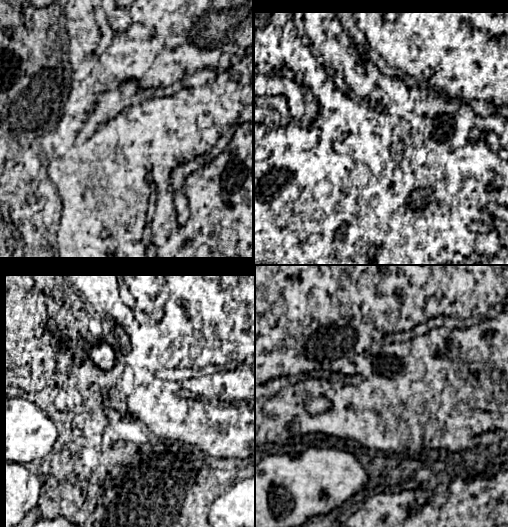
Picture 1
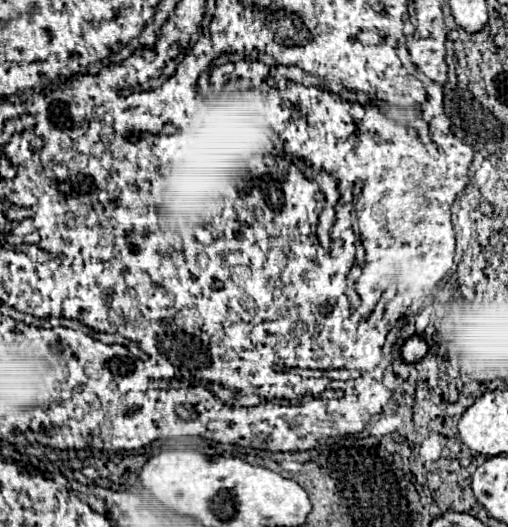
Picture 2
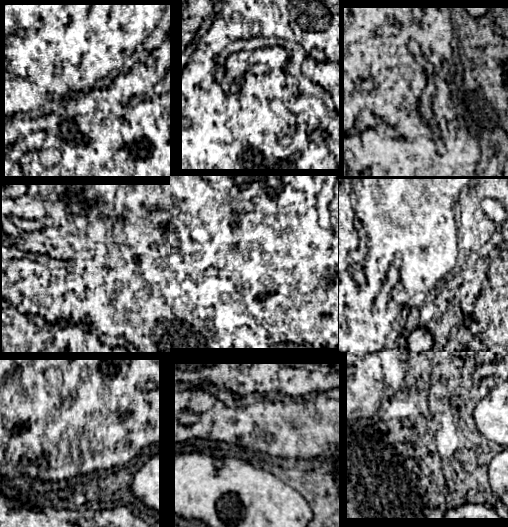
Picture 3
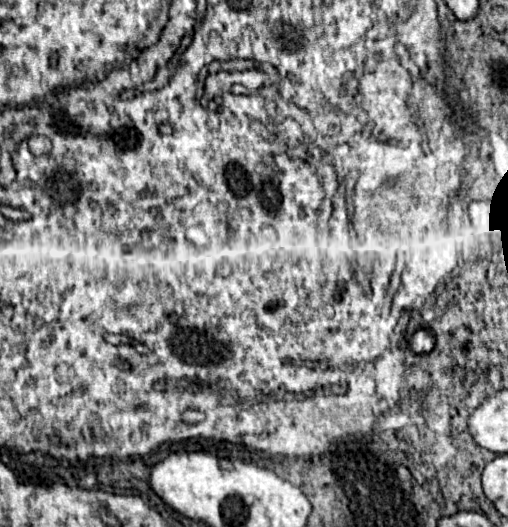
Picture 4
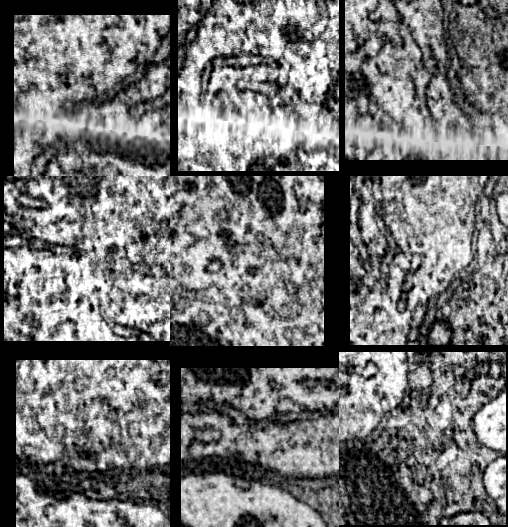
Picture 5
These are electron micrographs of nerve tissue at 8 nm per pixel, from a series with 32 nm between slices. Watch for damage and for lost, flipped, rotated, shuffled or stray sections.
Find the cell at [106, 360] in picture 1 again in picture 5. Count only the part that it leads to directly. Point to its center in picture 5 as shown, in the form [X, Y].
[440, 337]

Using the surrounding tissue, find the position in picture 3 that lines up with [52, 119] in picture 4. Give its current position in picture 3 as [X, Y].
[61, 131]

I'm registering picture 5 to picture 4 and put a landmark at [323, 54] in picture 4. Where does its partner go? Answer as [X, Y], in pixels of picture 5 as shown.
[327, 48]

